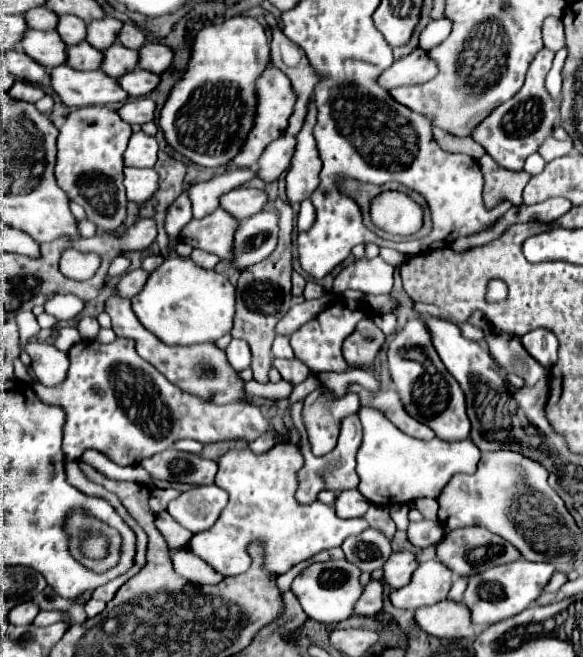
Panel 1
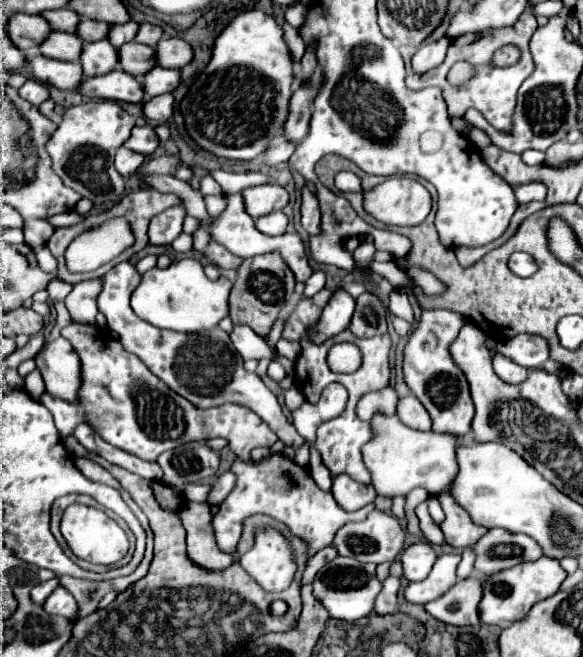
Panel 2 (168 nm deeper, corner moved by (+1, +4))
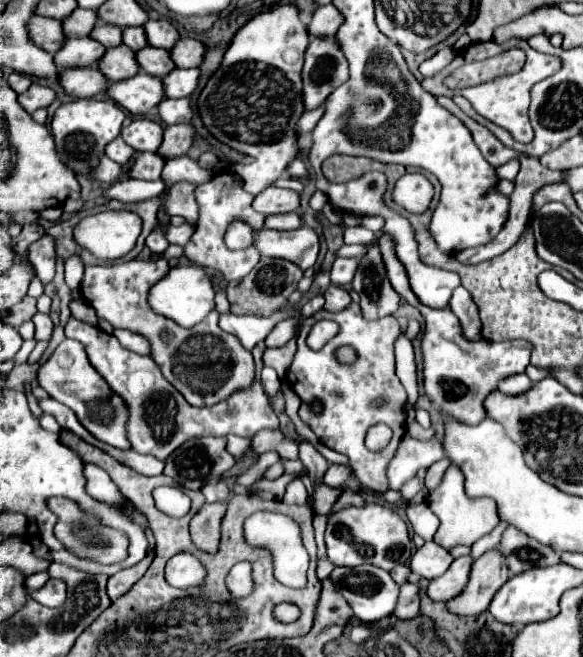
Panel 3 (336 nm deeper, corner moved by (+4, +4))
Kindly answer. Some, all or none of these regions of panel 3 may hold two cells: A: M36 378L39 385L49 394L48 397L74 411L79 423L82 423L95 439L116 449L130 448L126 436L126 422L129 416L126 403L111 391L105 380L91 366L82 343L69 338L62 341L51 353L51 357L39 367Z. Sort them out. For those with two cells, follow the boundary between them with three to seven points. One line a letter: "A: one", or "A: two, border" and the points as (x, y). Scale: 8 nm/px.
A: one

